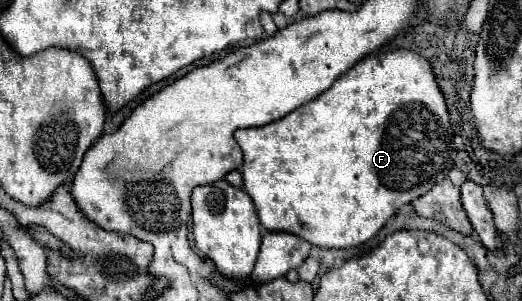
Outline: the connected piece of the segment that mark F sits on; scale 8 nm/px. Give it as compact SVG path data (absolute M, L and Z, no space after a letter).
M408 49L364 57L314 101L264 127L238 129L234 137L244 151L244 191L252 197L260 223L268 231L286 231L330 249L358 247L372 239L402 205L444 181L458 153L432 65Z

